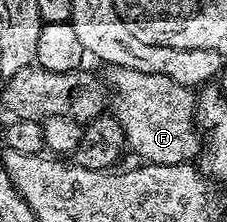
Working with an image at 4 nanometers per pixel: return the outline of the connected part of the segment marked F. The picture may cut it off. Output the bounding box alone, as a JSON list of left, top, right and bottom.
[105,66,201,164]

